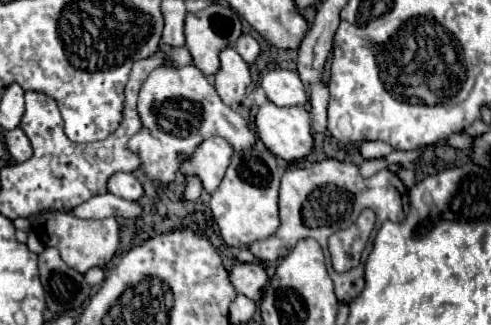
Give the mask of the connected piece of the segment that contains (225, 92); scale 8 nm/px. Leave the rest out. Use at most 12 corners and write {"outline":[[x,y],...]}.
{"outline":[[233,46],[219,52],[215,90],[225,104],[245,98],[247,62]]}

